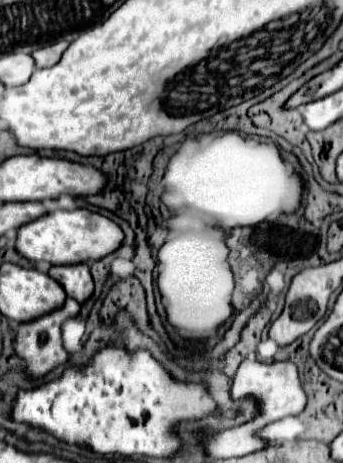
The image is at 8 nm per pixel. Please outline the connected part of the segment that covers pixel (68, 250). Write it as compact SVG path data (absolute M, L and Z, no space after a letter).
M54 210L32 224L24 224L18 230L16 250L32 262L48 262L52 266L96 262L116 252L124 242L122 228L110 218L90 210Z

